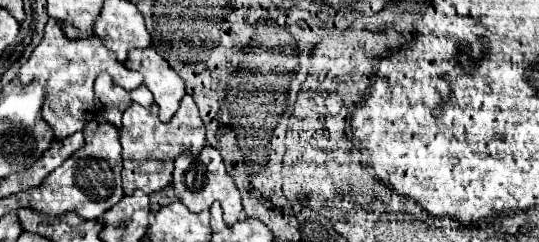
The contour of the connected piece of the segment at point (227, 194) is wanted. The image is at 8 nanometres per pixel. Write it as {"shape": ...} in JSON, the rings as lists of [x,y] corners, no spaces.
{"shape":[[[204,146],[204,150],[200,152],[198,158],[192,156],[178,156],[176,164],[174,164],[174,190],[180,202],[186,204],[186,208],[190,212],[202,212],[208,210],[214,202],[222,204],[224,210],[224,222],[228,226],[236,224],[242,218],[242,200],[240,200],[240,192],[236,188],[236,184],[232,182],[232,178],[226,174],[222,156],[216,148],[212,146]]]}

